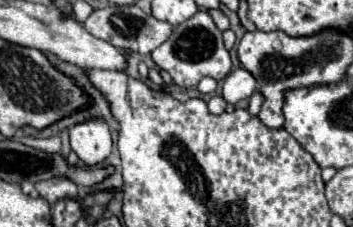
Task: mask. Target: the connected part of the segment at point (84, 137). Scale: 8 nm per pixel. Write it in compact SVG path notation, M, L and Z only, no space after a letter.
M94 118L70 128L72 150L88 166L104 162L112 152L112 138L106 120Z

